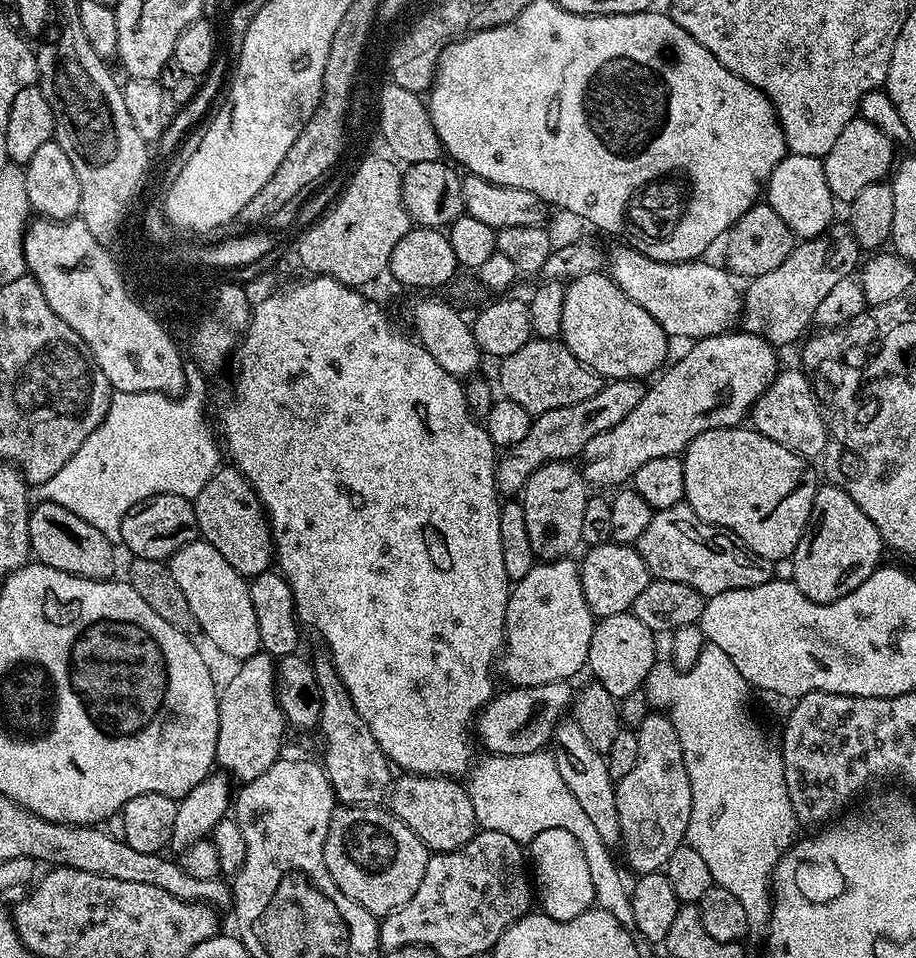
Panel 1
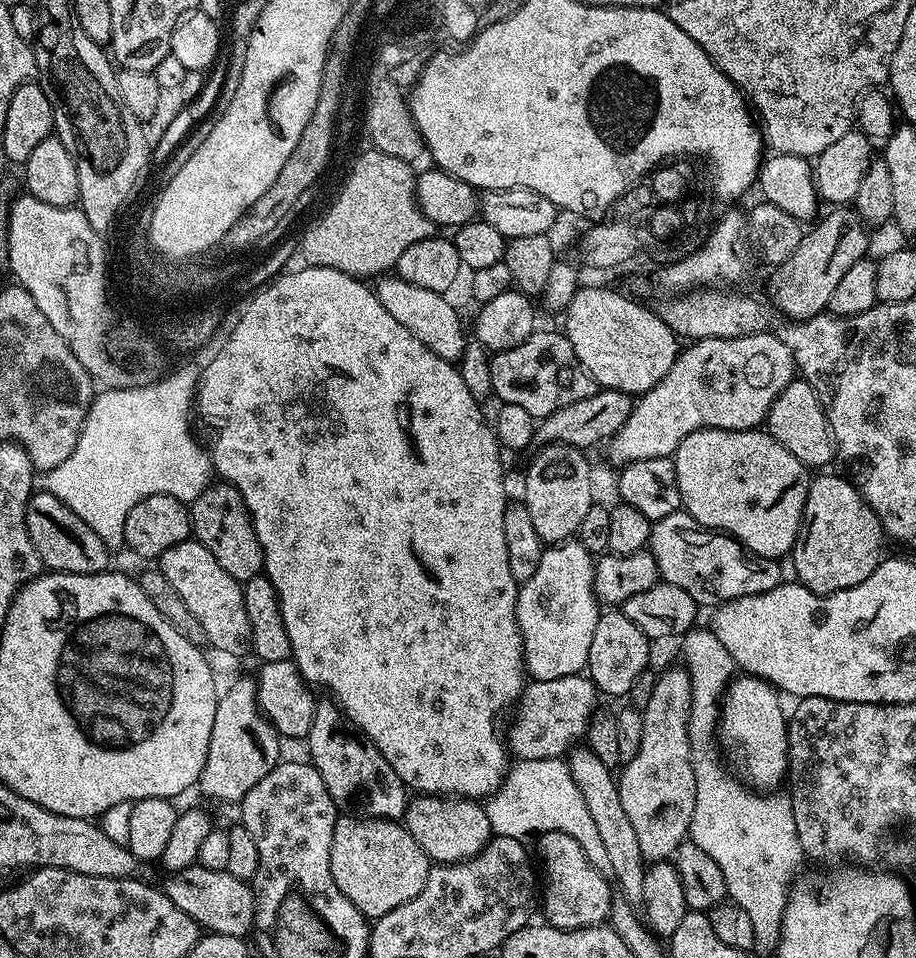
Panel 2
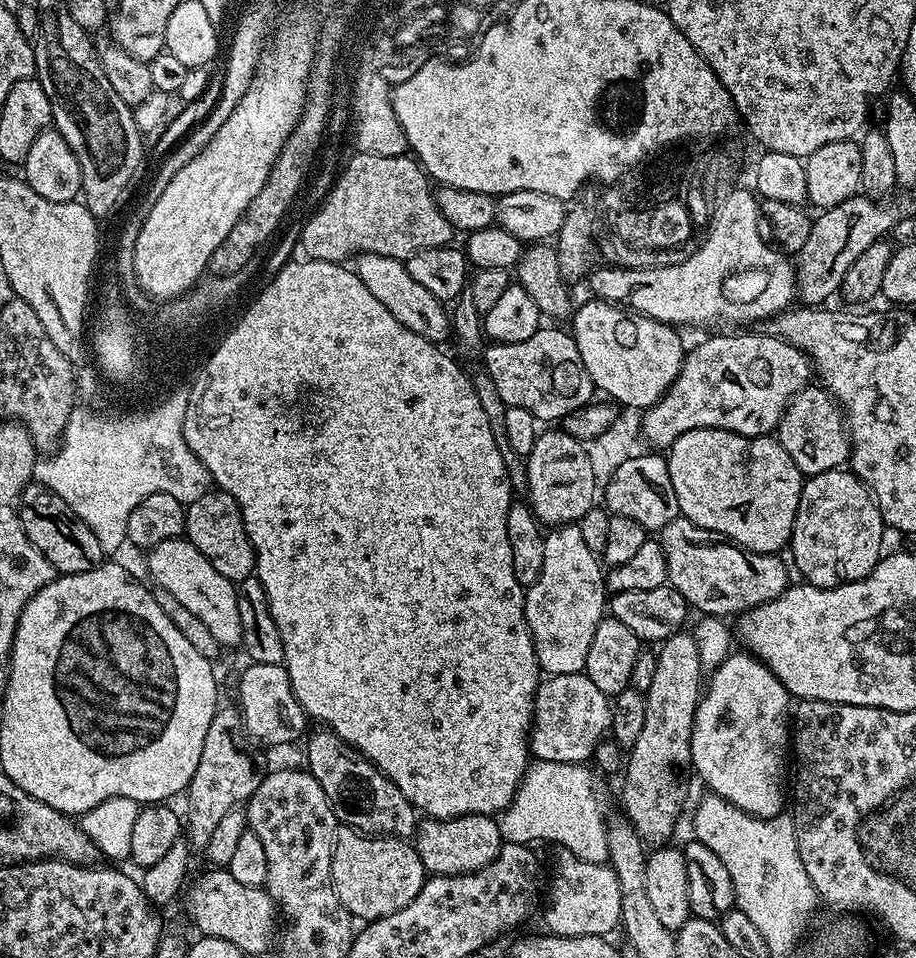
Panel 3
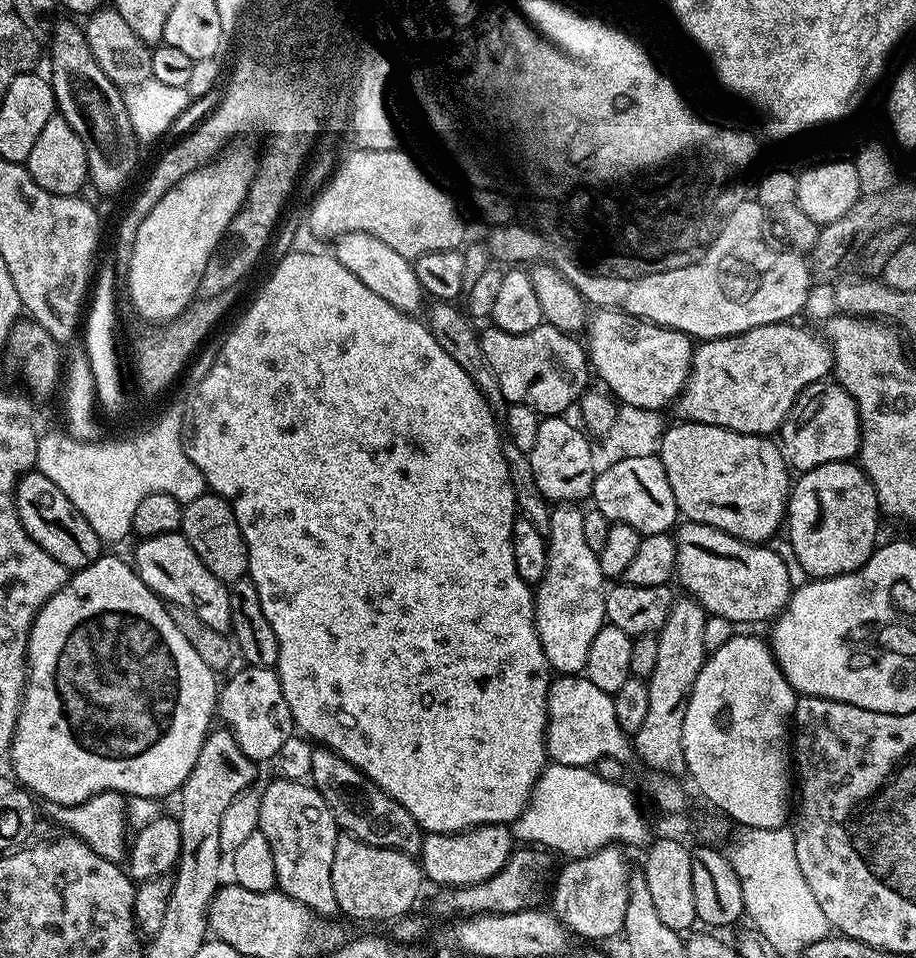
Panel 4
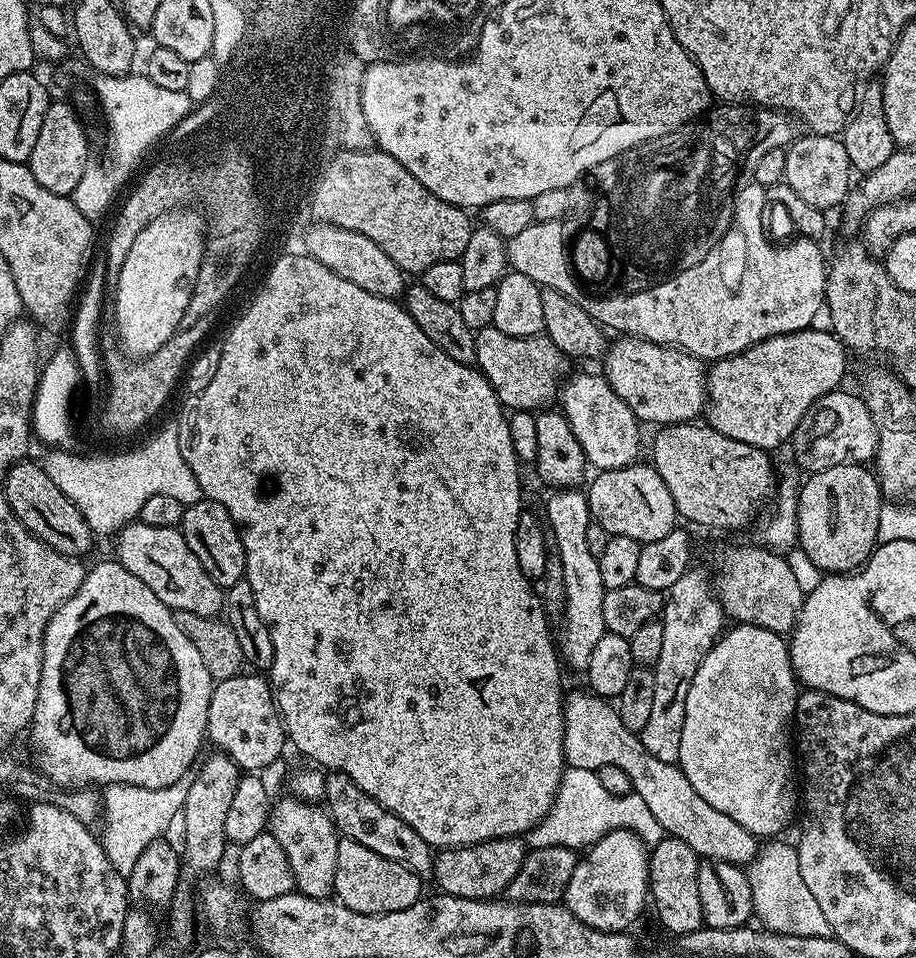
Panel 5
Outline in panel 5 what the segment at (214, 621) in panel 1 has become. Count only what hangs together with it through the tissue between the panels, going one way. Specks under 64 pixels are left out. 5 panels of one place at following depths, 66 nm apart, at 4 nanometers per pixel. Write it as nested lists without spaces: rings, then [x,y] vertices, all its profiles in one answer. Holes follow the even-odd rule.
[[[133,522],[121,528],[115,540],[115,559],[130,570],[134,578],[142,578],[142,582],[146,582],[146,586],[158,594],[167,608],[213,618],[221,615],[225,589],[216,585],[214,578],[202,570],[202,562],[198,562],[198,558],[194,558],[194,550],[186,546],[186,538],[179,527],[163,528]]]

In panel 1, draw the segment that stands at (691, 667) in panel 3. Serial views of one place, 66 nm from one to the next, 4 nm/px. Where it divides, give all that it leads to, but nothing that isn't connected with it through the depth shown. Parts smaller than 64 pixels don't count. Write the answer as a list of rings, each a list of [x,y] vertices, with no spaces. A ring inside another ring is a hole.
[[[649,714],[641,722],[640,727],[635,729],[635,734],[638,738],[638,762],[634,762],[634,770],[630,770],[630,774],[626,774],[626,778],[618,781],[616,785],[616,801],[618,802],[618,814],[620,815],[620,825],[622,826],[622,853],[624,852],[624,860],[636,871],[636,874],[643,874],[661,871],[665,862],[670,858],[670,854],[674,854],[674,850],[678,850],[678,846],[685,843],[688,835],[688,823],[690,822],[692,795],[690,794],[690,774],[686,774],[686,758],[682,750],[682,742],[678,742],[678,730],[674,730],[672,719],[666,714]]]

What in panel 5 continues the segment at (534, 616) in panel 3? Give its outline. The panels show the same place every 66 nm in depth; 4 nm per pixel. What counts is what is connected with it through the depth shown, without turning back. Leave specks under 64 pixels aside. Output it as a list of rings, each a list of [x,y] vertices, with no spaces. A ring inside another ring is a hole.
[[[556,490],[551,493],[553,496],[548,500],[548,520],[546,516],[546,524],[549,529],[554,532],[554,536],[557,539],[557,550],[558,554],[562,558],[562,566],[564,567],[564,577],[566,578],[566,598],[564,599],[564,603],[562,605],[562,617],[564,616],[564,629],[561,632],[558,632],[558,652],[562,657],[563,663],[565,665],[568,664],[572,668],[580,668],[580,670],[586,670],[590,666],[590,657],[592,651],[594,650],[594,646],[600,639],[603,638],[605,634],[604,623],[602,622],[602,598],[605,594],[605,588],[602,586],[602,574],[598,570],[598,562],[596,561],[596,556],[594,554],[590,554],[590,545],[586,543],[586,530],[588,529],[589,524],[593,523],[592,515],[590,514],[590,510],[588,509],[588,497],[585,495],[583,491],[580,490]]]

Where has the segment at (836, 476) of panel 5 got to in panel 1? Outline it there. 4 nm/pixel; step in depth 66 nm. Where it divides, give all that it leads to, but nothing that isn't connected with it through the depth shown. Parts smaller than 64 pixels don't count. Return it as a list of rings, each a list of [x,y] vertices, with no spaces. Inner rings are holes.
[[[824,482],[814,494],[814,506],[810,510],[810,518],[798,546],[792,552],[794,576],[792,583],[819,604],[829,604],[838,598],[846,598],[870,574],[881,567],[880,551],[886,545],[874,522],[858,510],[858,502],[846,494],[838,485]]]

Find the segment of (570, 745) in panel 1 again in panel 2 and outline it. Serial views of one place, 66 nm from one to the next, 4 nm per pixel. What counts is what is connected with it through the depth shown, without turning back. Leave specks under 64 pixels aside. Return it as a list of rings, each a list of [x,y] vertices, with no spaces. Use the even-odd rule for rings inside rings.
[[[587,746],[573,747],[567,753],[566,763],[582,794],[582,802],[586,802],[586,810],[590,810],[590,818],[594,818],[595,828],[613,867],[612,876],[616,884],[620,883],[619,895],[633,906],[642,905],[642,878],[646,861],[642,850],[638,850],[634,825],[630,823],[630,818],[626,818],[626,809],[622,807],[620,786],[613,769],[603,765]]]

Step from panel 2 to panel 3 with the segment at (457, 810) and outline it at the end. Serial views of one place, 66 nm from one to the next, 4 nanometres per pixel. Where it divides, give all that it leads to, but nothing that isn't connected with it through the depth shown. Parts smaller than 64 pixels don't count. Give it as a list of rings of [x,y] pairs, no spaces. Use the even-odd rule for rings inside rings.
[[[459,816],[453,820],[424,818],[417,823],[414,837],[424,871],[433,876],[457,876],[482,870],[482,866],[496,860],[501,843],[499,823],[491,816]]]

